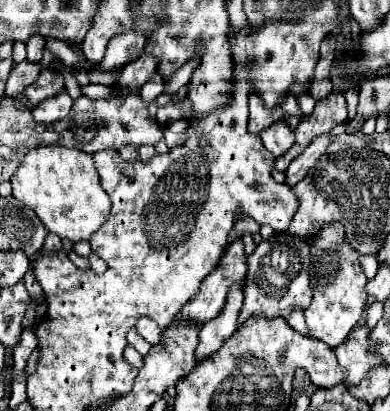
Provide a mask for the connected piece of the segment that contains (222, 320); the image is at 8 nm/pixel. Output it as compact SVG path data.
M236 285L228 293L228 303L224 311L216 319L212 319L212 323L204 323L204 327L200 329L198 347L194 353L196 363L216 353L222 347L222 343L232 337L232 333L236 331L236 319L238 319L240 307L242 307L242 285Z

